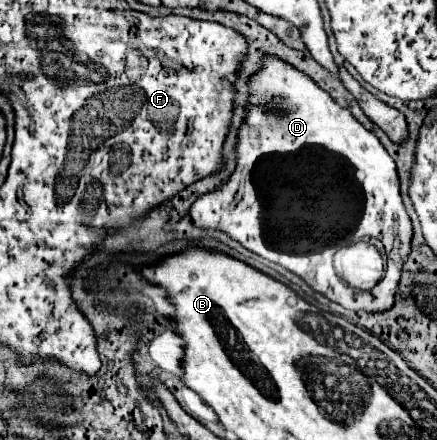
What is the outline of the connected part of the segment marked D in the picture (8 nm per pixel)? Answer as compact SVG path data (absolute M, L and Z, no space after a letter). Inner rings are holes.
M262 54L260 70L248 80L246 118L238 128L234 152L234 174L230 174L224 186L202 194L192 204L190 216L196 226L228 232L244 248L298 274L316 292L322 292L326 298L348 310L380 312L392 308L400 268L410 252L412 226L400 198L394 160L384 150L382 142L368 132L350 110L344 110L344 106L340 108L340 104L302 70L274 54ZM364 236L378 238L384 244L390 260L390 284L376 284L372 290L356 290L336 276L332 266L336 250Z

